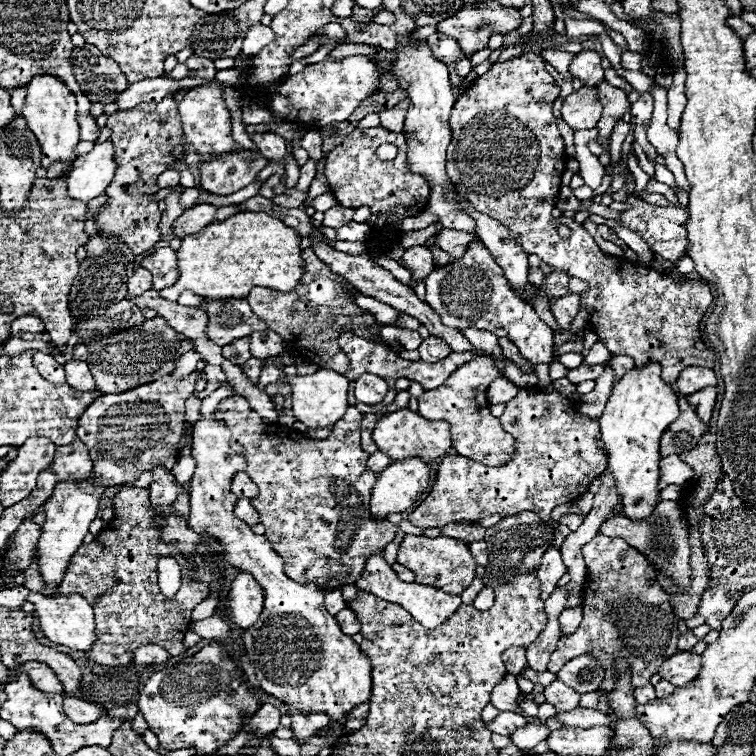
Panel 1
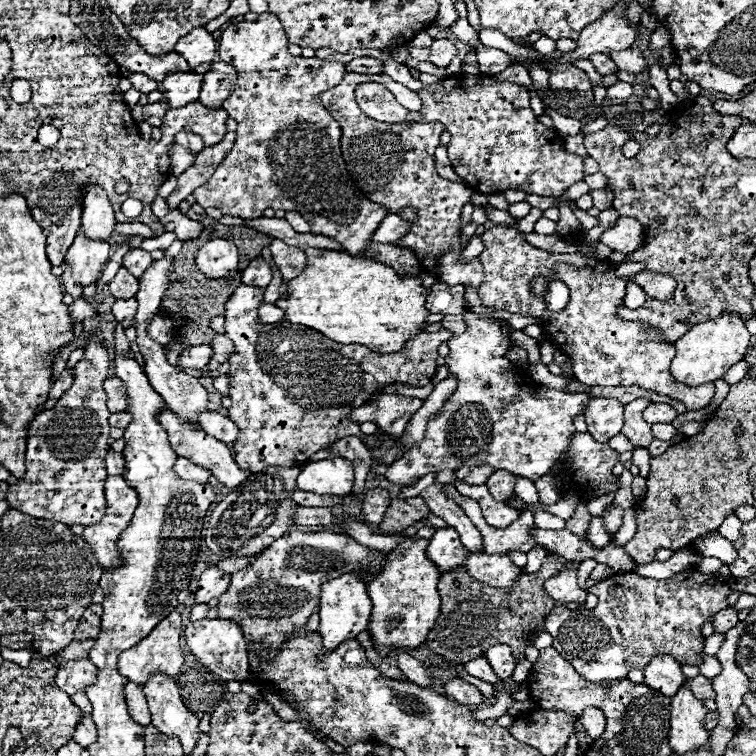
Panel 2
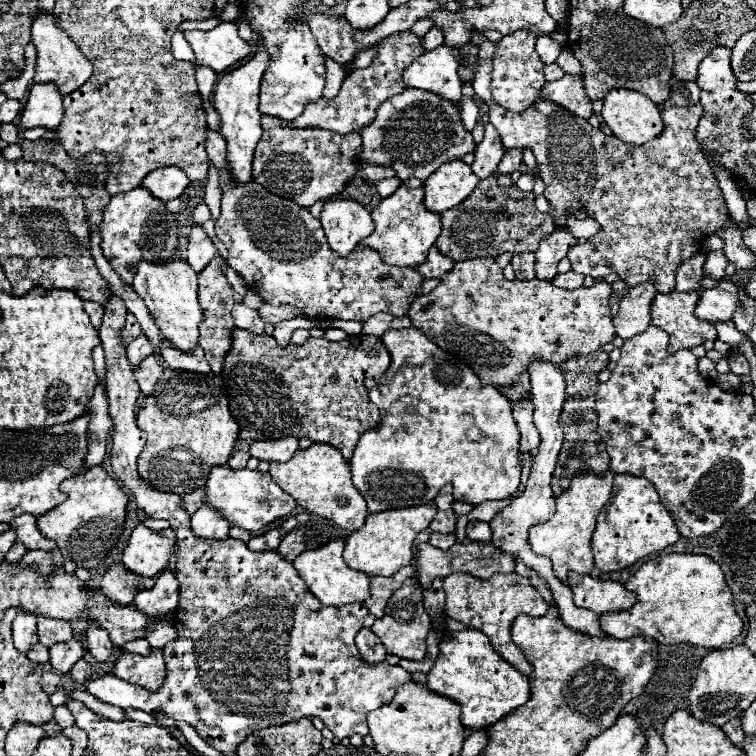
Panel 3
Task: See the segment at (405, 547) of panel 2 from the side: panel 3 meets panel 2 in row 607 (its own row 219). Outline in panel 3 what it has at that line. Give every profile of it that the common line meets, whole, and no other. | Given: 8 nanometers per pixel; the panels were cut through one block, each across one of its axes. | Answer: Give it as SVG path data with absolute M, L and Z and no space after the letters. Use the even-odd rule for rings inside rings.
M406 180L400 188L384 198L374 210L372 220L376 224L374 232L362 242L370 244L370 248L378 250L386 264L396 266L416 266L426 262L428 250L434 246L440 234L440 214L426 210L424 206L424 184L420 180Z

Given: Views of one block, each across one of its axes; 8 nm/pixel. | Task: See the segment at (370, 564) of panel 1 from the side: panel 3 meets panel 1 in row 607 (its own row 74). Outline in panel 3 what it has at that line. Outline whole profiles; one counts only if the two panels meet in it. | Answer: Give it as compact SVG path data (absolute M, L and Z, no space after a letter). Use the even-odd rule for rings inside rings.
M446 44L424 52L418 56L402 74L402 82L406 86L430 90L434 94L442 94L454 104L462 98L462 80L458 76L460 52L458 48L450 48Z

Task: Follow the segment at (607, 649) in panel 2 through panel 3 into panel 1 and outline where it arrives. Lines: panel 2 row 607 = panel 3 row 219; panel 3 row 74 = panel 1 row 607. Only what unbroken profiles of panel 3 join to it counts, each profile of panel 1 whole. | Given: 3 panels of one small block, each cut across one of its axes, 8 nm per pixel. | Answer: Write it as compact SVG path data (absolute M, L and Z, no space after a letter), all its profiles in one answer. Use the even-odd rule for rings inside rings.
M484 586L482 588L482 592L476 596L476 600L474 600L474 608L478 608L478 610L490 610L492 608L492 604L494 604L494 594L492 594L492 588L488 588L488 586Z

